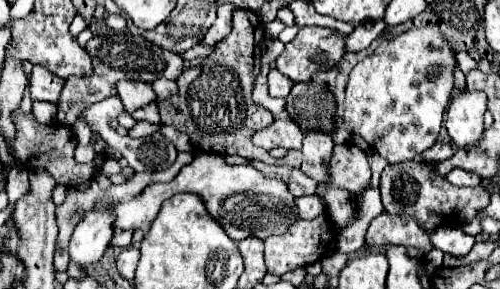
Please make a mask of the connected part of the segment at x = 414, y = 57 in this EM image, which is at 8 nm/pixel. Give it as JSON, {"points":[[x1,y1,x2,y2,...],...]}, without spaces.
{"points":[[439,25,413,27,397,35,395,39,381,41,375,53,359,61,349,75,343,119,389,163,403,163,403,161,421,157,421,153,433,147,433,143,437,141,437,135,443,123,443,113,453,93,455,65,457,61,453,57,453,49,441,37]]}

